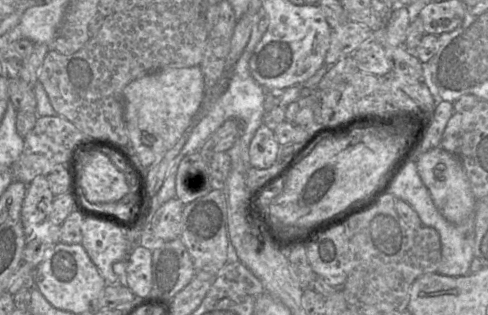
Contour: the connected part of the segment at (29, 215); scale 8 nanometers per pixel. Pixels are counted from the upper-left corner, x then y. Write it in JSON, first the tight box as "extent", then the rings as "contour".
{"extent":[21,175,54,238],"contour":[[[39,175],[28,185],[21,207],[21,218],[26,238],[34,232],[39,224],[48,219],[54,198],[47,176]]]}

